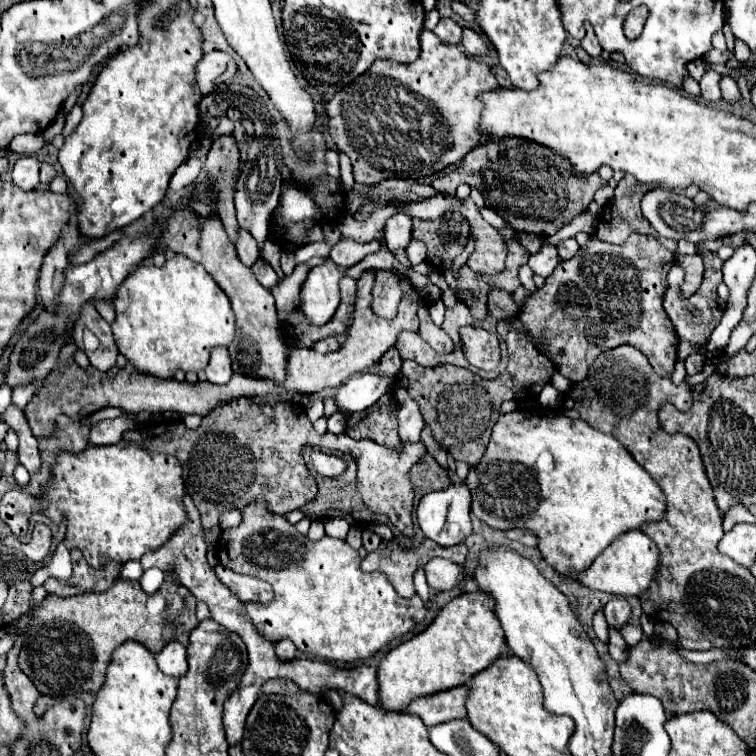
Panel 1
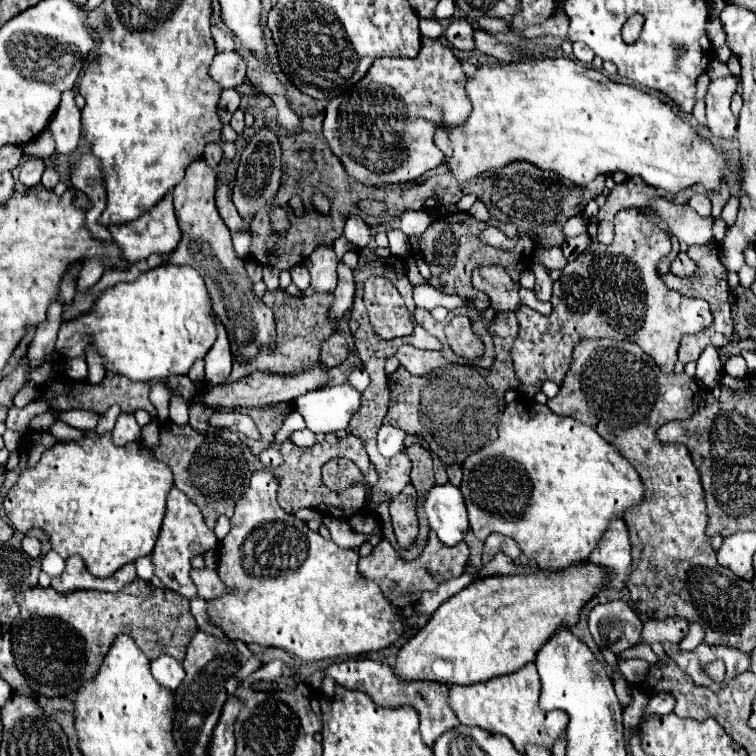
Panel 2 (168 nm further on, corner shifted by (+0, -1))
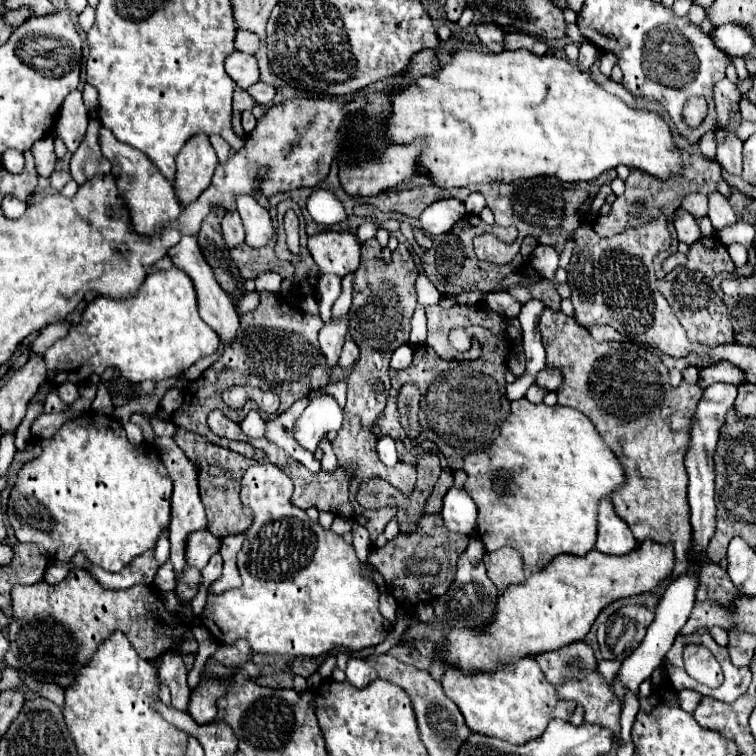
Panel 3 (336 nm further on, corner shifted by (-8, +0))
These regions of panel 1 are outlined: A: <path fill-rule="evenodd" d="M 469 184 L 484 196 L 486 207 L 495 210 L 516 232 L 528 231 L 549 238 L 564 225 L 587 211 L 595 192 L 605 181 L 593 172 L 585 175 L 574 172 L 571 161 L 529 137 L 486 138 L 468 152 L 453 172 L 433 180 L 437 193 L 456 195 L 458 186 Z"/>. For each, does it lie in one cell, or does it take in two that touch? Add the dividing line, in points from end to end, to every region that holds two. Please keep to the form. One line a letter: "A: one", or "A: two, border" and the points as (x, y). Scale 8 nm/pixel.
A: one

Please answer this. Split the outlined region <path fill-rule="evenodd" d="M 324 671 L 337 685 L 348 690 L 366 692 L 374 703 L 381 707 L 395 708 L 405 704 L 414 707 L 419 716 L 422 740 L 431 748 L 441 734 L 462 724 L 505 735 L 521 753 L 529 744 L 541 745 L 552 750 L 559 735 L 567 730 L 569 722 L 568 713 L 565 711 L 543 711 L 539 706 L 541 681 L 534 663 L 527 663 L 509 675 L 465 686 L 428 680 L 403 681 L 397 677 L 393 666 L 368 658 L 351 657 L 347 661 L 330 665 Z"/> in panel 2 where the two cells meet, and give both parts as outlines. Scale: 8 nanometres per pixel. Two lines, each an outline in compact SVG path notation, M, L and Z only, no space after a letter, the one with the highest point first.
M351 657L347 661L342 661L330 665L324 670L325 675L334 679L337 685L348 690L366 692L372 697L374 703L381 707L395 708L402 705L411 705L418 712L419 731L425 745L433 748L436 740L441 734L449 729L455 729L459 721L448 703L449 684L437 683L437 681L403 681L397 677L393 666L373 659L356 659Z
M527 663L516 672L493 677L489 681L465 686L449 685L448 703L459 724L505 735L521 753L529 744L552 750L559 735L567 730L569 716L562 710L543 711L539 706L540 688L536 665Z

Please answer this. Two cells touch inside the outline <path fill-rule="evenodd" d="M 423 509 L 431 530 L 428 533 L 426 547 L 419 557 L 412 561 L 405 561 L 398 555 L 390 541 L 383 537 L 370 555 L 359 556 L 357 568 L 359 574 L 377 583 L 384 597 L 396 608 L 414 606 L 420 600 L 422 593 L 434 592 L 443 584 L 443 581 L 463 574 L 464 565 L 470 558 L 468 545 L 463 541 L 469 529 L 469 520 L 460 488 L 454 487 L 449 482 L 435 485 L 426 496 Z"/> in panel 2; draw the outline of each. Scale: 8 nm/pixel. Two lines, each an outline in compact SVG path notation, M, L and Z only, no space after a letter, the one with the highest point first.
M447 482L430 489L423 505L429 527L444 545L460 544L469 529L467 508L461 490Z
M430 530L427 538L426 547L421 551L420 556L412 561L405 561L398 555L390 541L382 537L370 555L359 556L357 570L361 576L377 583L384 597L394 607L414 606L420 600L422 593L434 592L438 586L443 584L443 581L451 580L463 574L464 565L470 558L468 545L463 540L454 546L444 545L433 530Z

